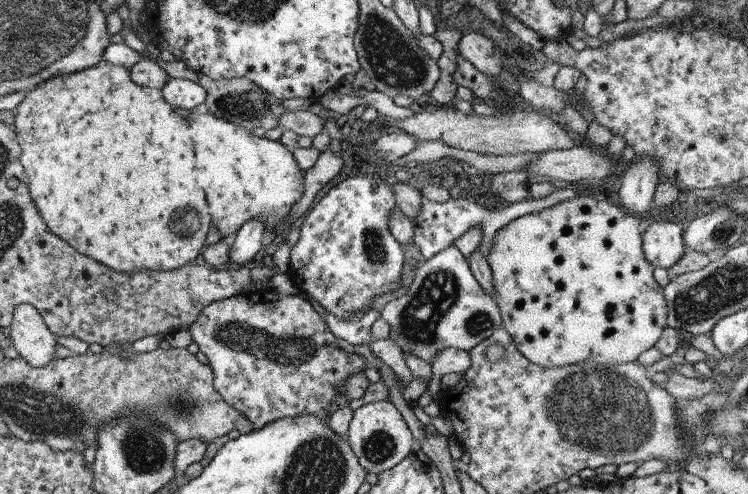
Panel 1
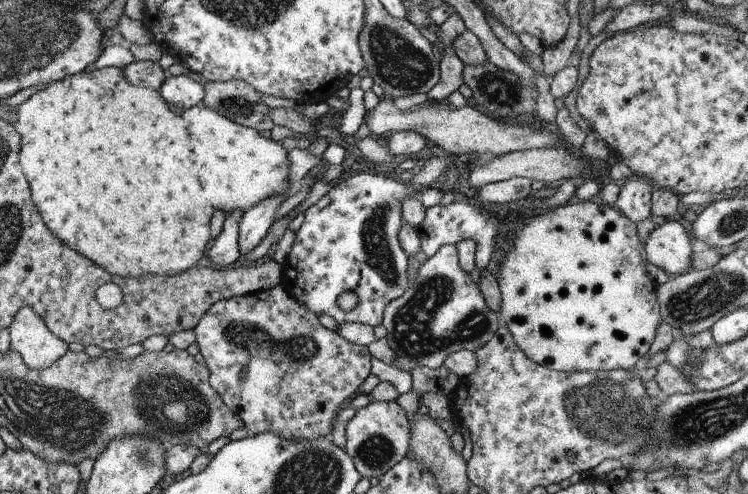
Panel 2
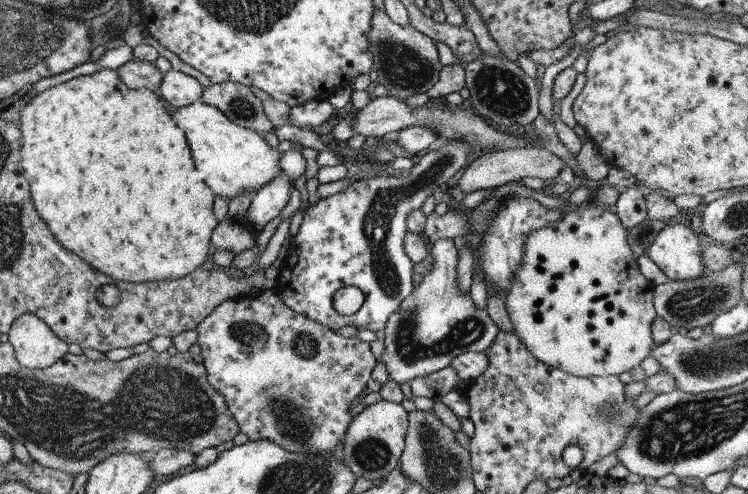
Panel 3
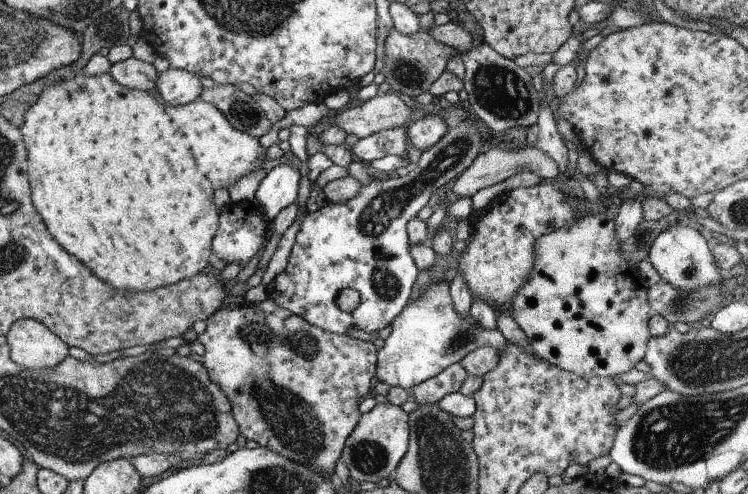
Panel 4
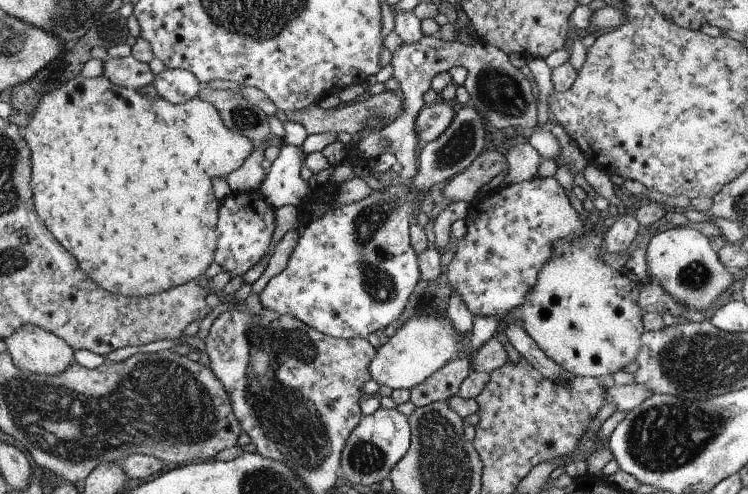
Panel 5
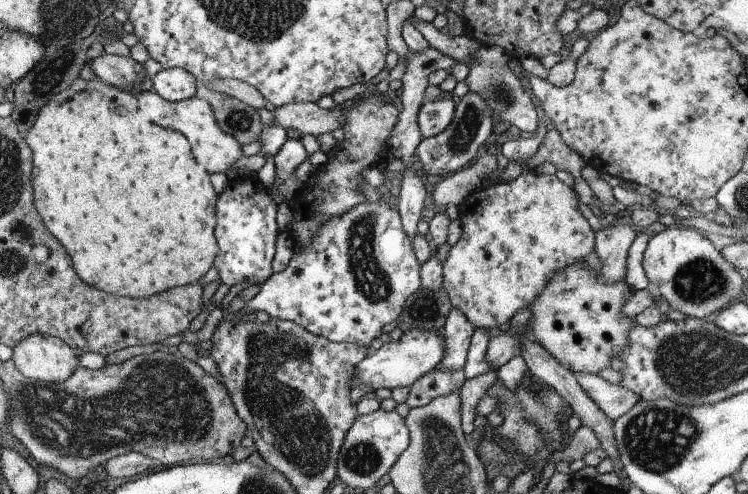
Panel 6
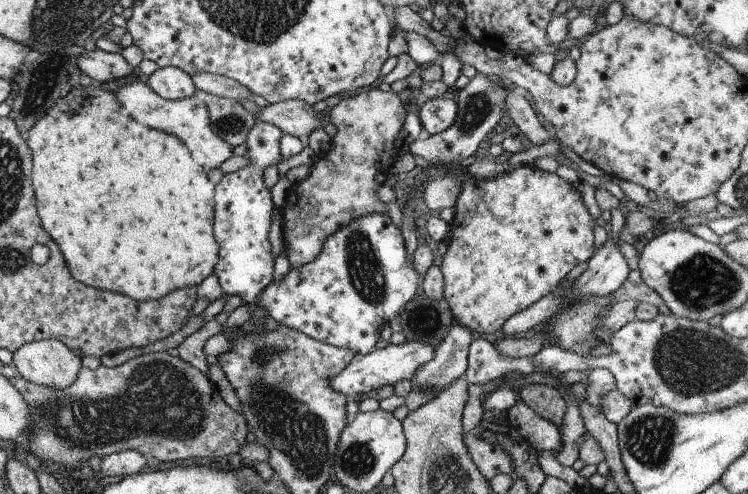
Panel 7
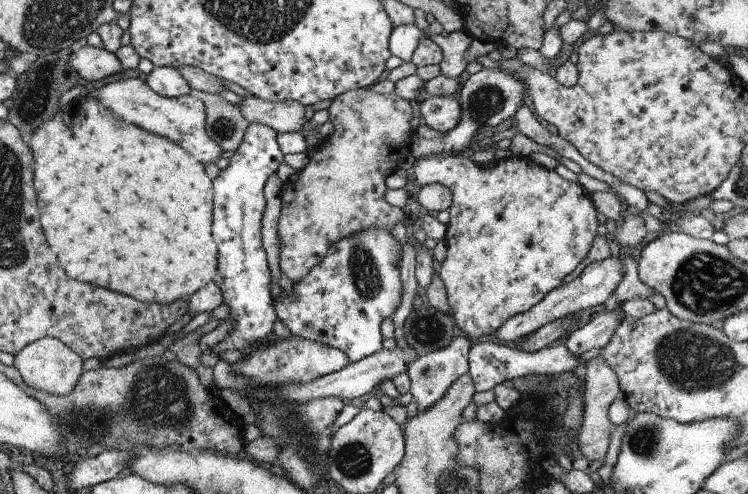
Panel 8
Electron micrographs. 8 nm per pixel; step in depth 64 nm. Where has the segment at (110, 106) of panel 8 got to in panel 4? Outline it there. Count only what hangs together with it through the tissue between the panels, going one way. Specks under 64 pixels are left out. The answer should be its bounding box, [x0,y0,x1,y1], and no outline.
[164,97,266,190]

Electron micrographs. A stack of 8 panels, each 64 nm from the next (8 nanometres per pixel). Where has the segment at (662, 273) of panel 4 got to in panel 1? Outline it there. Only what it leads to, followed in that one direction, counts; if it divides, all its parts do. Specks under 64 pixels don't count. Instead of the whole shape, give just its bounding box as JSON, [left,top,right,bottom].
[641,221,683,270]

